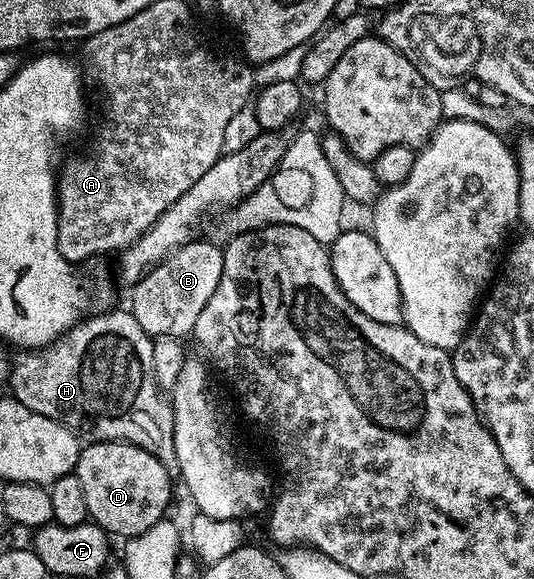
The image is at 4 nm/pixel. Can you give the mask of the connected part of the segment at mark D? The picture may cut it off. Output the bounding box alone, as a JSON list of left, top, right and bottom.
[74,441,172,539]

